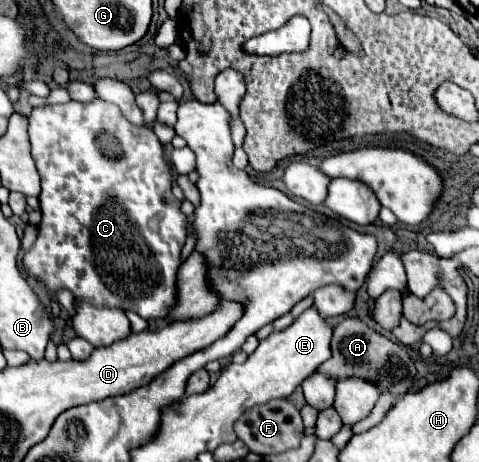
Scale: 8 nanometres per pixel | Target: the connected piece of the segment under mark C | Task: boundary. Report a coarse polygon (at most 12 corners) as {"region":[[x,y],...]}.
{"region":[[33,109],[49,293],[161,321],[189,219],[151,127]]}

